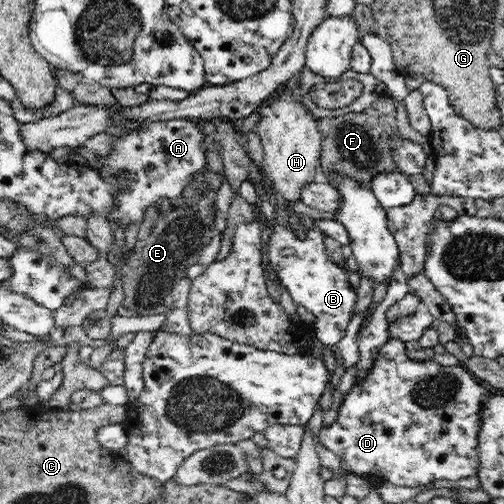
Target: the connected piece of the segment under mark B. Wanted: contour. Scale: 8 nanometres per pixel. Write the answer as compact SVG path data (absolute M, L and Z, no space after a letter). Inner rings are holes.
M281 225L274 226L267 251L268 262L277 276L276 283L288 291L295 305L304 306L314 314L317 338L334 348L344 338L359 294L351 286L344 267L339 267L326 255L323 234L317 228L308 230L302 240L294 230Z

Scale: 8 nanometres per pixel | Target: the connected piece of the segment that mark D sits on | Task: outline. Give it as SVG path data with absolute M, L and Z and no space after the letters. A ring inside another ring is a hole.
M395 338L394 340L389 340L379 351L380 368L378 366L371 368L364 380L356 382L348 392L343 394L343 401L338 411L336 422L326 426L326 428L322 427L320 434L318 434L320 444L344 460L344 464L346 464L346 468L350 473L369 476L375 482L391 482L394 486L417 487L423 484L427 485L435 480L458 480L459 478L468 478L468 476L477 474L479 469L478 432L480 432L480 426L482 426L480 413L486 399L492 395L490 391L475 381L475 376L459 365L444 366L428 358L422 361L410 360L404 342L401 340L395 340Z

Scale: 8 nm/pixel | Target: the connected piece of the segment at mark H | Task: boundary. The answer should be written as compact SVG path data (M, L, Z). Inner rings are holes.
M282 88L280 92L268 98L265 105L270 106L270 114L263 116L256 126L264 147L264 165L273 184L273 191L282 192L282 198L300 200L300 188L307 187L320 179L320 152L323 151L323 136L304 106L289 98L291 91Z

